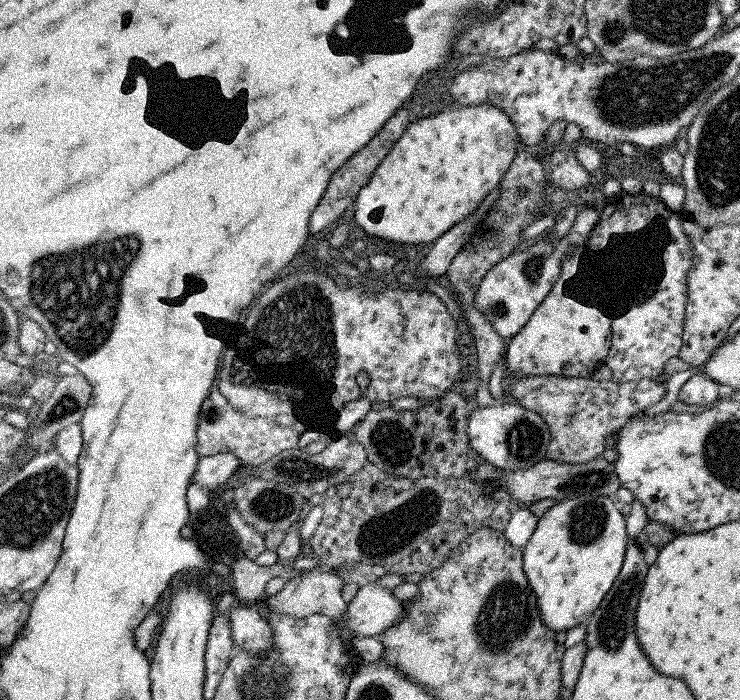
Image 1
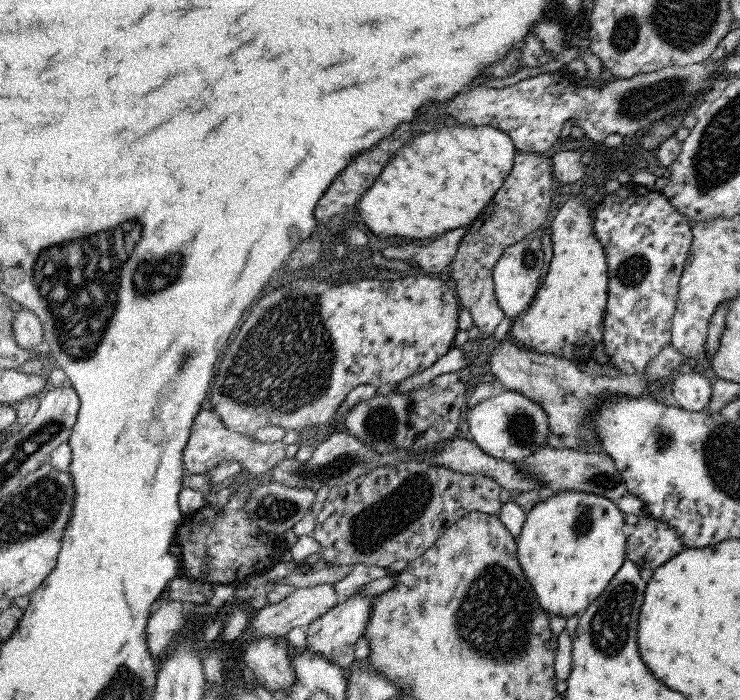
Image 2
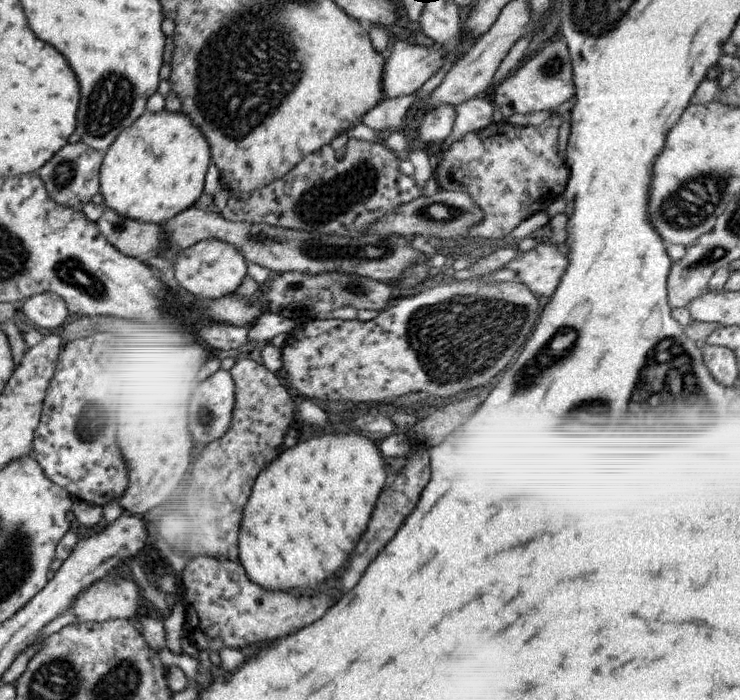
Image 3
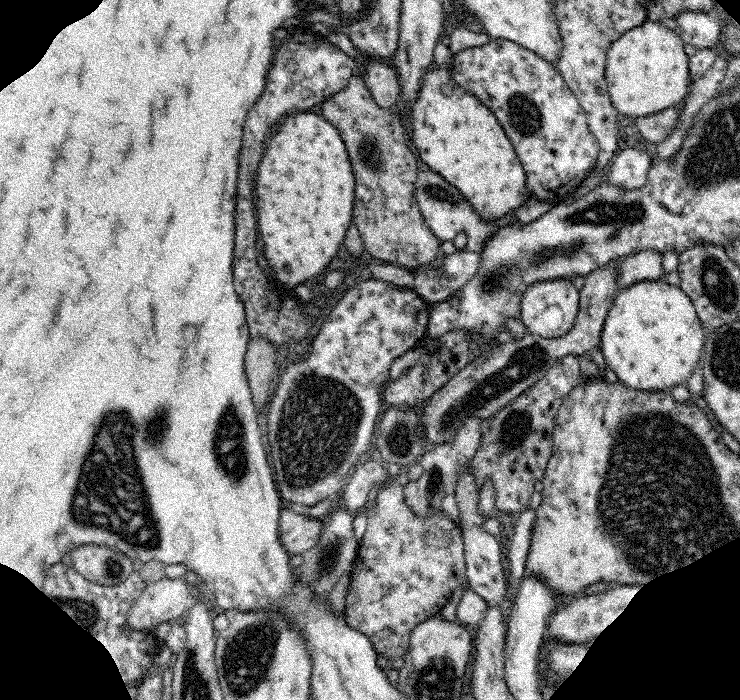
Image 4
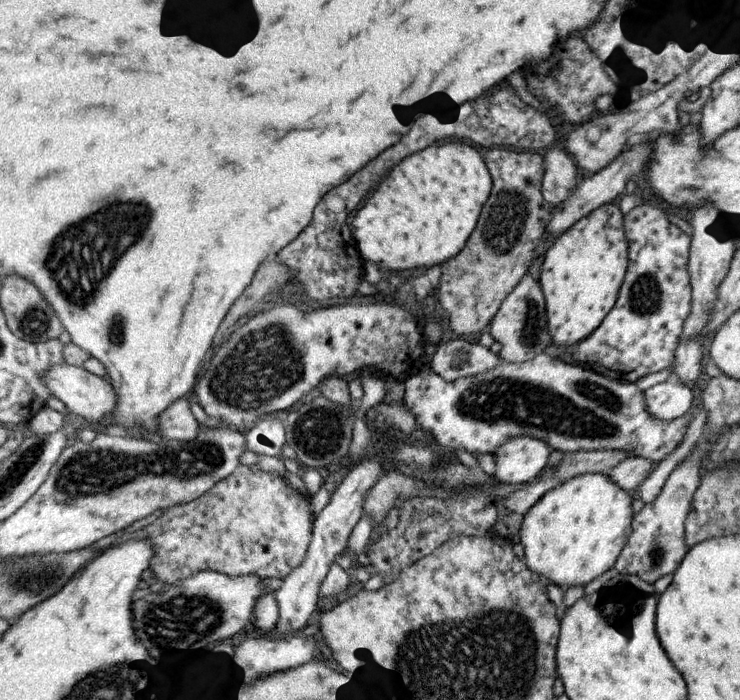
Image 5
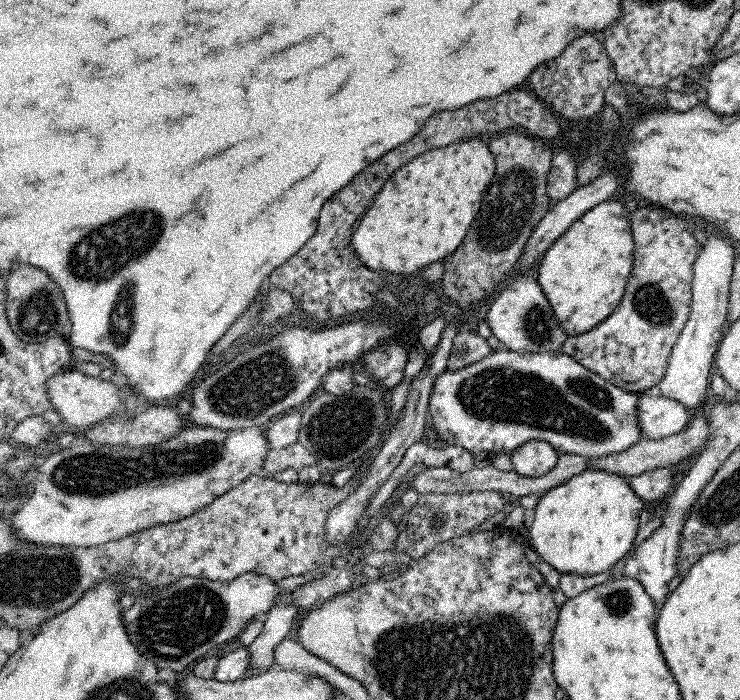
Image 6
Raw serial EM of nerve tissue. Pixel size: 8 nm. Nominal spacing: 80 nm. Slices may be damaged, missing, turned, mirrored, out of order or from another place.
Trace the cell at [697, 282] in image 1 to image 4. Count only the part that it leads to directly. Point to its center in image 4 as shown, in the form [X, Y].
[590, 21]

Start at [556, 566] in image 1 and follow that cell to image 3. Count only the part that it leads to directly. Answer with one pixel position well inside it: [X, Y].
[153, 169]

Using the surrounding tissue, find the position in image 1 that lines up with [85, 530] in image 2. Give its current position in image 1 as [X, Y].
[92, 519]

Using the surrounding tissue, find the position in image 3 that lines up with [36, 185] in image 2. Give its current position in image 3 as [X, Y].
[704, 501]

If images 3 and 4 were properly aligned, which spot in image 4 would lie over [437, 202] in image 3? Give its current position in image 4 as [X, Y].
[433, 510]

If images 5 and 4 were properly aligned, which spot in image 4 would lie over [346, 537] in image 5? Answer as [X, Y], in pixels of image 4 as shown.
[484, 495]

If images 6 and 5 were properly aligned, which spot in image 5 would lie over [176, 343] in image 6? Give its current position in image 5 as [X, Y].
[172, 337]

